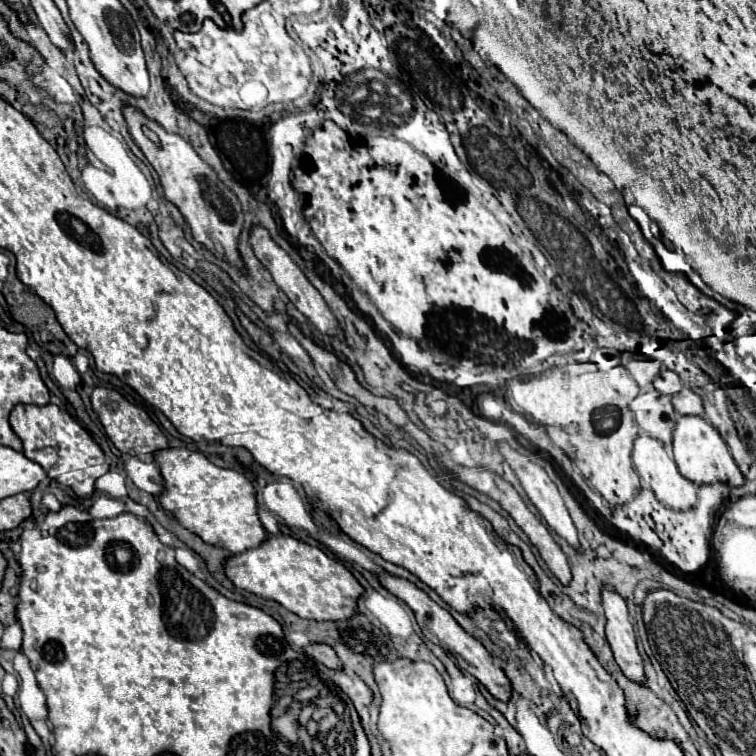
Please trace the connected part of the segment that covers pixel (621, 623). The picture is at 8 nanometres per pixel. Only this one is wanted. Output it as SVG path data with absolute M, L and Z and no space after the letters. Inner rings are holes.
M602 590L602 608L606 616L606 636L612 646L616 664L628 680L640 686L648 686L644 662L636 646L634 628L624 598L618 596L614 590Z

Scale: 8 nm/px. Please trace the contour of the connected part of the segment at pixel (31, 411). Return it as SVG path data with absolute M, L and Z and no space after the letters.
M16 404L10 412L10 426L24 444L24 456L38 462L52 480L70 486L80 498L90 498L94 494L96 478L108 472L100 446L68 412L62 412L56 404Z

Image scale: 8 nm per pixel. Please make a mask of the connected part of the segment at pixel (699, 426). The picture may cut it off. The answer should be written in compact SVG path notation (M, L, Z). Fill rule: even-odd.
M682 416L674 430L674 460L684 478L694 482L696 486L712 484L712 482L724 482L728 486L742 486L744 476L740 474L738 466L734 464L724 440L720 434L712 428L712 424L702 416Z

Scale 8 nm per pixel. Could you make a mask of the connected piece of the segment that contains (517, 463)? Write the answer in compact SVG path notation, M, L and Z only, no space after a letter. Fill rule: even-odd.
M500 442L500 452L502 452L502 456L506 458L506 462L512 466L512 470L516 472L516 476L520 478L522 488L526 490L526 494L528 494L528 498L530 498L530 502L538 508L538 512L540 512L540 514L542 514L542 518L548 522L548 526L550 526L550 528L554 528L554 532L556 532L560 538L564 538L564 540L566 540L566 542L568 542L574 550L582 552L580 542L578 542L578 532L576 532L576 526L574 526L574 522L572 522L572 518L570 518L570 514L568 514L568 510L566 510L566 506L564 506L564 500L562 500L560 492L558 492L556 484L548 478L548 474L544 472L544 468L540 468L538 464L534 464L532 460L528 460L524 454L520 454L520 452L512 450L506 442Z

